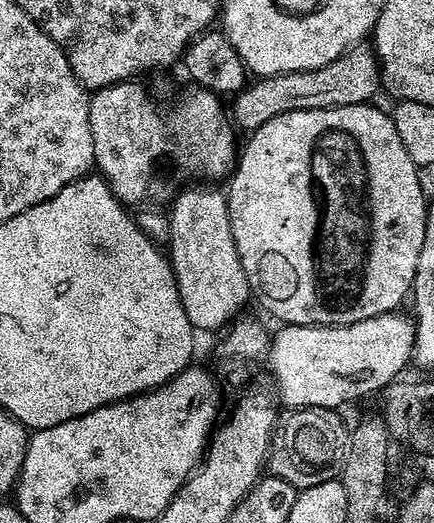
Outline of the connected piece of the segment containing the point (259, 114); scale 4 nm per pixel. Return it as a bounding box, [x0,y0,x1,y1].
[232,43,380,131]

